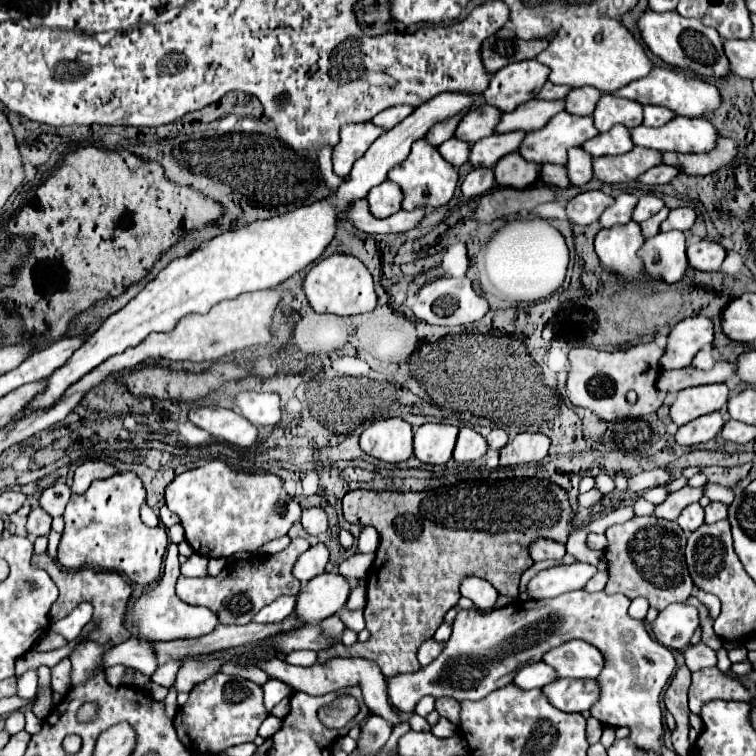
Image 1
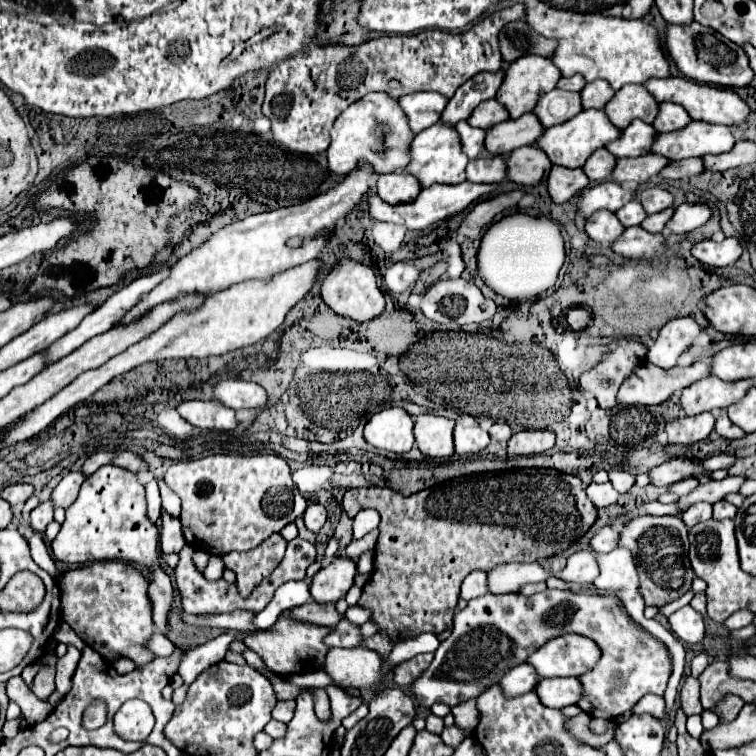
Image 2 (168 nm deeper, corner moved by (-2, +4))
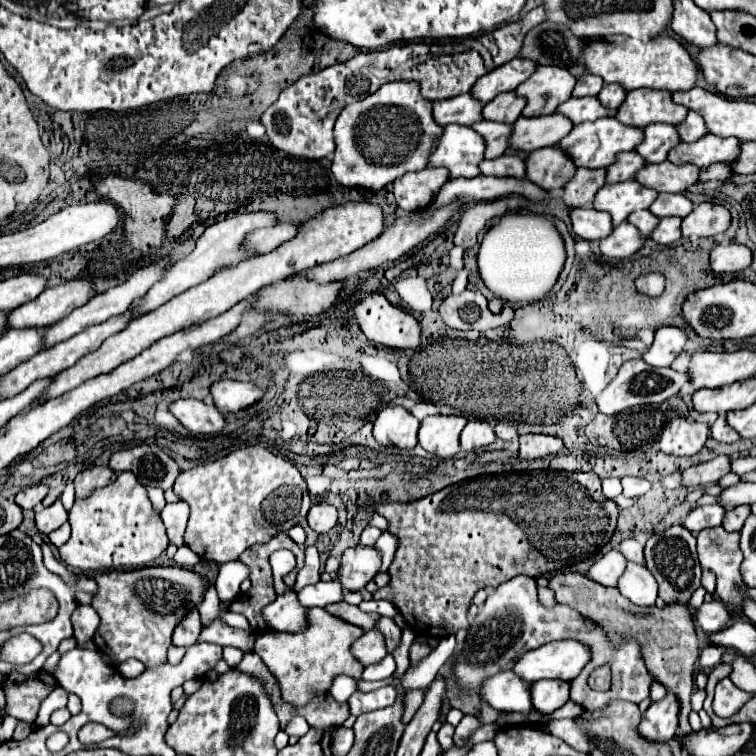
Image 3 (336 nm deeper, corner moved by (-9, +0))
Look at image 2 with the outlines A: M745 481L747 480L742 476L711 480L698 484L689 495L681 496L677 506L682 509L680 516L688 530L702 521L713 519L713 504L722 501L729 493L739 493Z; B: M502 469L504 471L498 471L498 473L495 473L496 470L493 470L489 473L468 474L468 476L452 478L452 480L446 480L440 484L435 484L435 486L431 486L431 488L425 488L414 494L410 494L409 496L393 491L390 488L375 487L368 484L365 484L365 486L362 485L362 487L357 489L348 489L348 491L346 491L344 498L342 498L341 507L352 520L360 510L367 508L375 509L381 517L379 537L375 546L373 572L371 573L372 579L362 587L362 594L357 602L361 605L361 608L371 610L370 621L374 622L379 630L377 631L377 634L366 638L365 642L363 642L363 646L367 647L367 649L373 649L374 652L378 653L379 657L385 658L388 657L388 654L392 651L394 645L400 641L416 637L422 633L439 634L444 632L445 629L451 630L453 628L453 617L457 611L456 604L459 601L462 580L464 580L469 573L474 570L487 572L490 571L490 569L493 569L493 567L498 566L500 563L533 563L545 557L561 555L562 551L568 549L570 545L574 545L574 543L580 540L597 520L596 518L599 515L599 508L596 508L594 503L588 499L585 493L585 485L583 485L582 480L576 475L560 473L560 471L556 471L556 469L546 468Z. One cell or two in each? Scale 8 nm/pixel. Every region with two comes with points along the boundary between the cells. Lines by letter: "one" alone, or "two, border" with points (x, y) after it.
A: two, border (712, 504), (705, 501), (693, 502), (682, 510)
B: one

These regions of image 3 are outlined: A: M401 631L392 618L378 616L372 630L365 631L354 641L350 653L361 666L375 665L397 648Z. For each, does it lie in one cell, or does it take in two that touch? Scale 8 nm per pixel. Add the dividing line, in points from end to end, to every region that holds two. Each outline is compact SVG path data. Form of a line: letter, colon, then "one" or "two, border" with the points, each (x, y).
A: two, border (372, 630), (377, 631), (382, 636), (384, 647), (388, 653)

